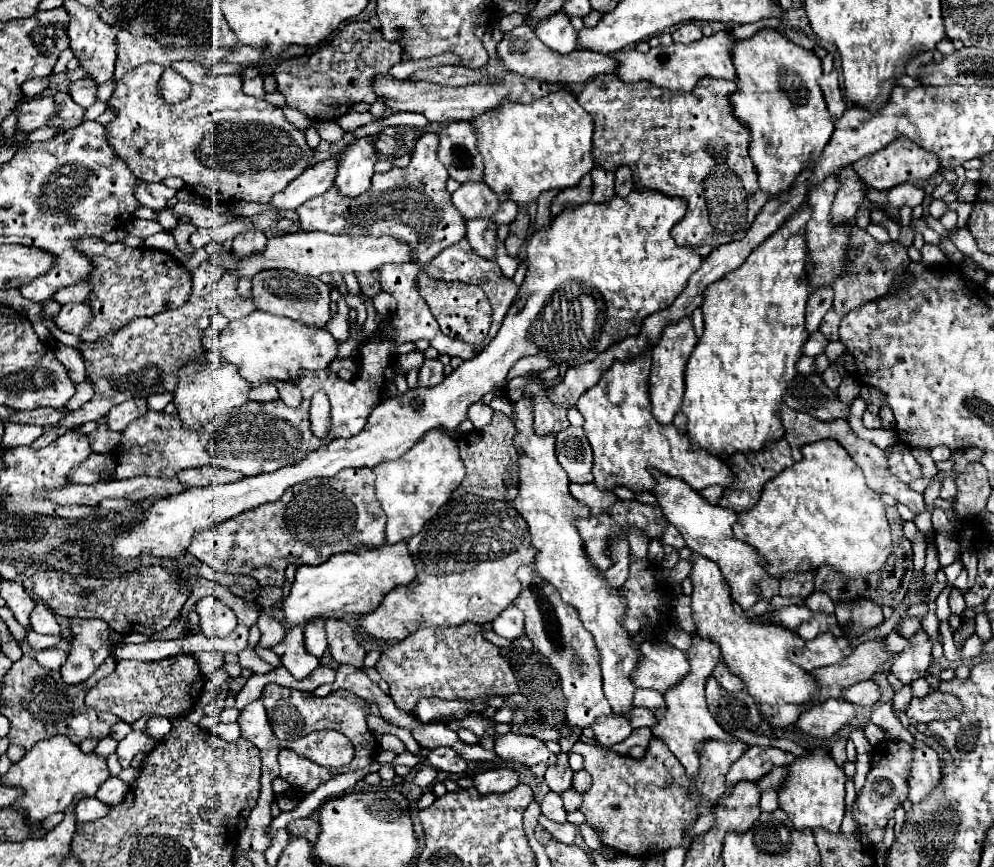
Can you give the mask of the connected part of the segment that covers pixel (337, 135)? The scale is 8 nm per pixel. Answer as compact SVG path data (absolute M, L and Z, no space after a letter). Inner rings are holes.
M325 120L316 122L315 127L322 140L334 143L343 137L344 130L334 122L336 121Z

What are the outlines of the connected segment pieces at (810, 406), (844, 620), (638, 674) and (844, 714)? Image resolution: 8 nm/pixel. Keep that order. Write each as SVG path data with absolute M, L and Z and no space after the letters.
M817 373L797 375L787 389L789 391L783 395L783 403L795 411L809 413L819 421L849 419L849 405L843 403L837 391L829 389Z
M857 599L851 603L839 603L835 609L839 627L843 629L843 639L853 643L865 631L883 623L881 609L869 599Z
M645 641L641 643L643 649L643 665L639 665L639 669L635 669L635 685L643 687L643 689L655 689L661 695L667 693L667 689L675 687L677 683L683 681L683 677L689 673L689 655L685 651L679 651L677 647L665 643L665 641Z
M827 699L803 711L797 727L817 739L835 739L835 735L855 719L855 707L843 699Z

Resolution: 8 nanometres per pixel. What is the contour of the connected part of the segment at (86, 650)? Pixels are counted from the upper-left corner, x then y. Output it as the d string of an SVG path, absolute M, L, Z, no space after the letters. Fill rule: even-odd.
M71 619L71 629L75 639L61 677L67 685L79 685L109 657L109 625L101 619Z

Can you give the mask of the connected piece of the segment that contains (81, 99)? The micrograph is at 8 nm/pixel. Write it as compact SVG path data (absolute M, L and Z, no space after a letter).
M79 79L79 81L75 81L71 87L69 87L69 93L71 93L71 97L73 99L77 99L77 103L81 105L81 107L91 107L93 103L97 103L99 101L99 97L97 97L97 87L99 85L95 85L93 83L93 79Z

